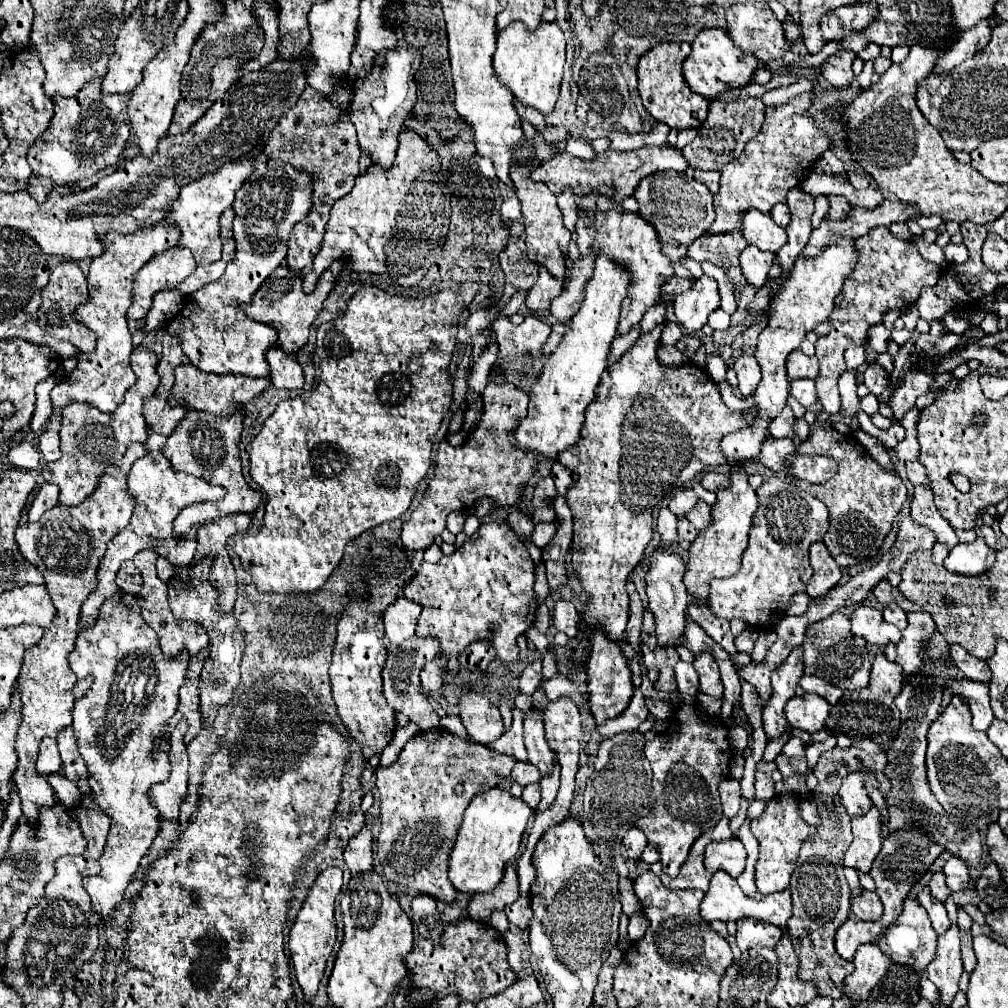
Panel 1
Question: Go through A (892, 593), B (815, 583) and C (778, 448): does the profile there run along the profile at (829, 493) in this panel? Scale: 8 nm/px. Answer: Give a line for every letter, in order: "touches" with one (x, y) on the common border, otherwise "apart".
A: apart
B: touches (831, 555)
C: touches (787, 457)

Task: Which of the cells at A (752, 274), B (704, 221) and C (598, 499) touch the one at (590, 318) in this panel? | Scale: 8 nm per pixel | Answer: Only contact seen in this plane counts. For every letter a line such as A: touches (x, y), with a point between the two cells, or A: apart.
A: apart
B: apart
C: touches (584, 417)

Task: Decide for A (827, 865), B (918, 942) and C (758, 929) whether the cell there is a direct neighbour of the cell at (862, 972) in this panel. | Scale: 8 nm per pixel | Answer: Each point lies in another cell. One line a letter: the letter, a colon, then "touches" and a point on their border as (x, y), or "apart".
A: touches (846, 978)
B: touches (884, 952)
C: apart

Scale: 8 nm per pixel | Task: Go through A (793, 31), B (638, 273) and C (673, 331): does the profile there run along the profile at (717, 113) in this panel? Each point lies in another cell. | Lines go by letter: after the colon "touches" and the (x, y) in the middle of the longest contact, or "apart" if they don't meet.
A: apart
B: apart
C: apart

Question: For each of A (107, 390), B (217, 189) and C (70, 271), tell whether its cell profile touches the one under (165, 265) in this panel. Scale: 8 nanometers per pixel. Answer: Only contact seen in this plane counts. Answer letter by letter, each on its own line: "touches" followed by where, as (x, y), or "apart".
A: touches (134, 279)
B: touches (190, 251)
C: apart

